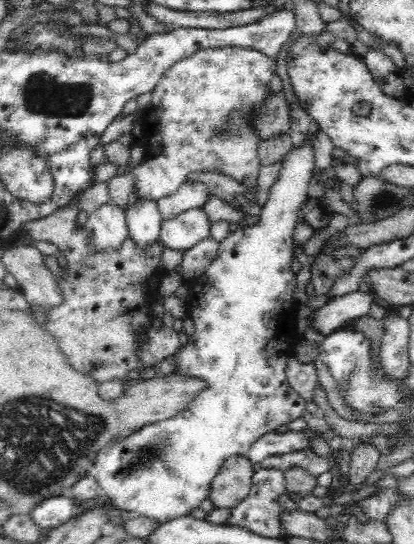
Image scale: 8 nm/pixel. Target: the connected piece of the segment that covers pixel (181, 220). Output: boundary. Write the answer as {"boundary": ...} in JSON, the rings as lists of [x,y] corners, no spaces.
{"boundary":[[[186,210],[174,218],[162,220],[158,237],[165,248],[186,250],[210,236],[210,226],[203,210]]]}

